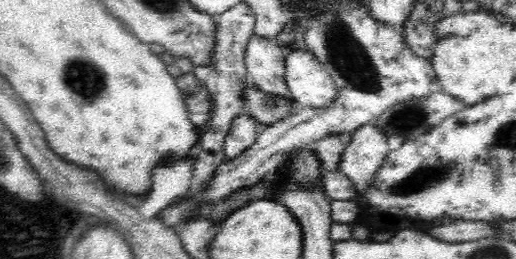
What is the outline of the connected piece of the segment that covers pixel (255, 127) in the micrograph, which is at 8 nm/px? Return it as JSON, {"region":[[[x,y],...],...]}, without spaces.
{"region":[[[248,114],[236,116],[223,145],[226,161],[242,155],[256,141],[256,136],[264,127]]]}

